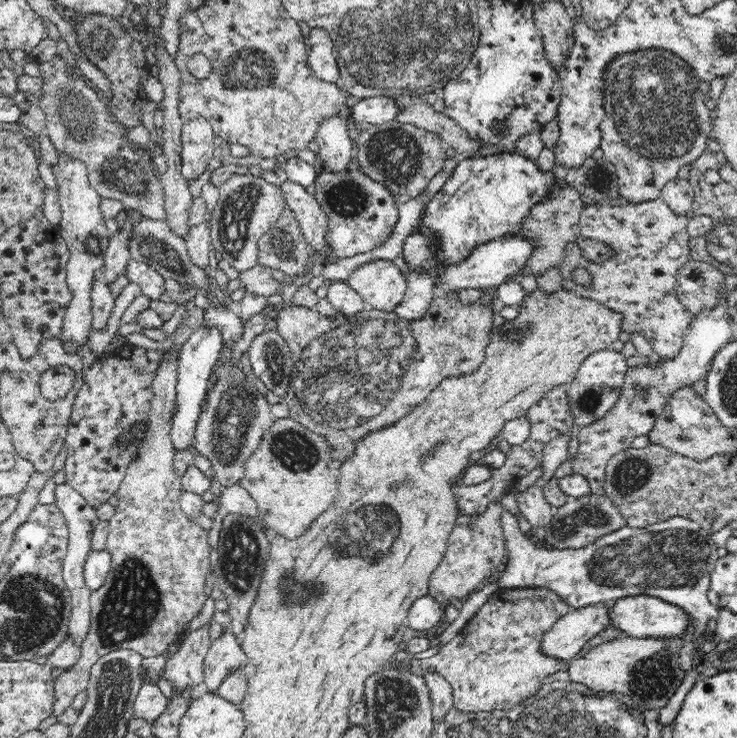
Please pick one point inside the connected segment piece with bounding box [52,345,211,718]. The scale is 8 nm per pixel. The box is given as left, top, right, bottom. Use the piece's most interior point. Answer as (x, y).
(159, 565)

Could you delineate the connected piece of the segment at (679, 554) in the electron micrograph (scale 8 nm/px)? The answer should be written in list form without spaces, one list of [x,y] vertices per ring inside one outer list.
[[[503,509],[501,525],[505,538],[507,552],[506,569],[487,581],[482,588],[471,593],[463,601],[462,610],[458,618],[445,628],[441,633],[441,645],[446,645],[453,640],[466,624],[476,615],[491,596],[498,590],[521,589],[524,587],[544,587],[556,593],[571,609],[582,609],[585,606],[598,606],[619,598],[646,594],[664,599],[666,602],[679,606],[680,609],[695,619],[699,625],[715,623],[718,620],[719,608],[710,602],[708,589],[711,572],[719,559],[717,547],[711,539],[712,533],[708,532],[698,522],[684,516],[672,516],[668,520],[656,522],[644,528],[630,527],[627,524],[618,530],[609,532],[586,546],[580,548],[554,549],[541,543],[539,538],[527,538],[520,531],[519,519]]]

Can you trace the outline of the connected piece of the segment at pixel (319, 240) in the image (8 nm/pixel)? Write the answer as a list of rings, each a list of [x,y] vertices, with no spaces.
[[[288,180],[278,187],[287,201],[287,207],[295,215],[310,249],[324,254],[328,262],[334,261],[335,258],[328,253],[326,244],[327,215],[320,207],[316,196],[306,191],[305,186]]]

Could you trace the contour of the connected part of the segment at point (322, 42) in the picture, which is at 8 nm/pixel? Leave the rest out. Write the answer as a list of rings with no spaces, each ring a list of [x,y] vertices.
[[[310,28],[308,36],[305,36],[305,45],[312,72],[322,81],[335,83],[339,78],[339,67],[329,32],[323,28]]]

